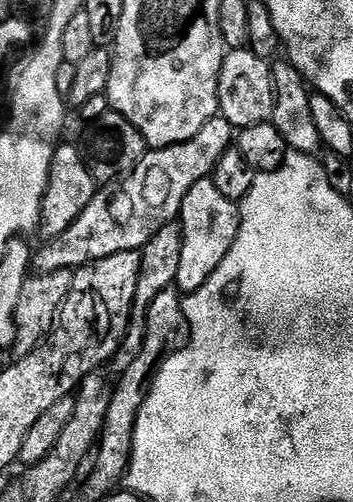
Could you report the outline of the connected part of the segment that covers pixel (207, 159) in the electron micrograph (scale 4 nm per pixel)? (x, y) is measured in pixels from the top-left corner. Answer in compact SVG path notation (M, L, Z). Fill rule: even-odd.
M216 117L201 125L199 132L189 141L148 150L127 172L122 182L115 186L100 186L93 201L85 205L81 217L77 217L77 221L73 221L65 233L46 240L43 248L34 252L34 270L39 273L71 271L101 257L113 257L113 253L139 251L151 240L153 233L157 233L165 224L178 220L185 193L189 193L197 181L208 178L215 170L217 161L221 161L221 157L232 147L233 128L229 121Z

